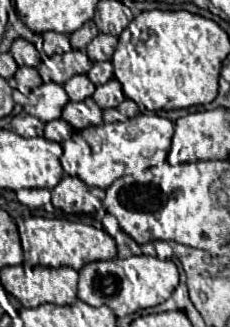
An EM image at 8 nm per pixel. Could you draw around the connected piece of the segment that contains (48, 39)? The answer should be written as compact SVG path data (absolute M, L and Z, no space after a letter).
M47 31L39 34L34 46L39 53L45 53L48 56L63 54L72 49L69 41L69 35L53 31Z

